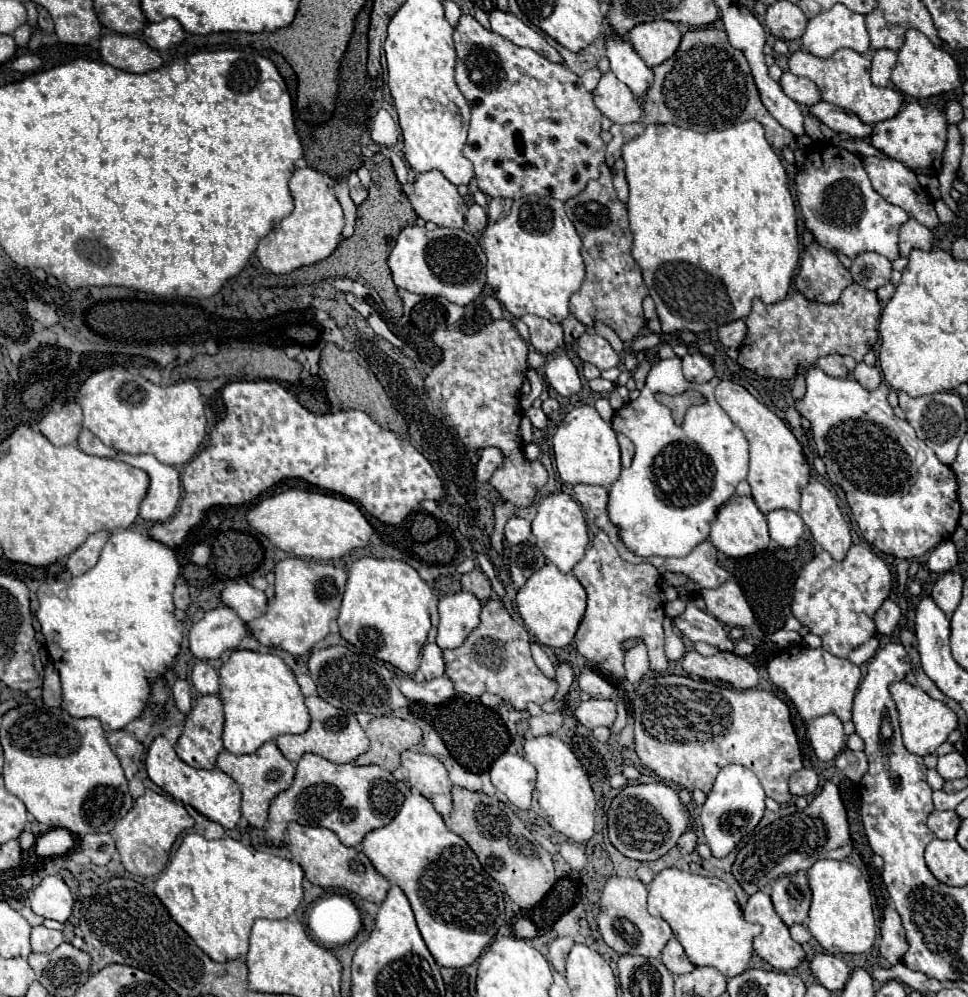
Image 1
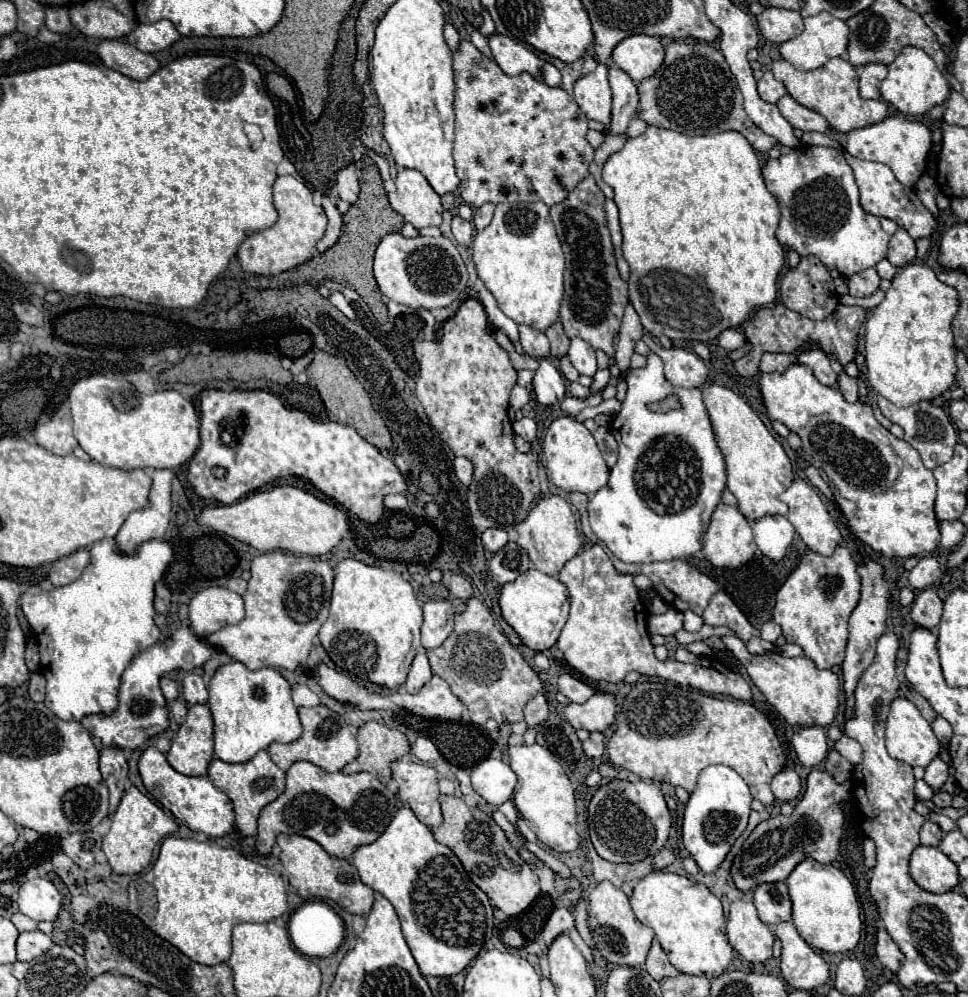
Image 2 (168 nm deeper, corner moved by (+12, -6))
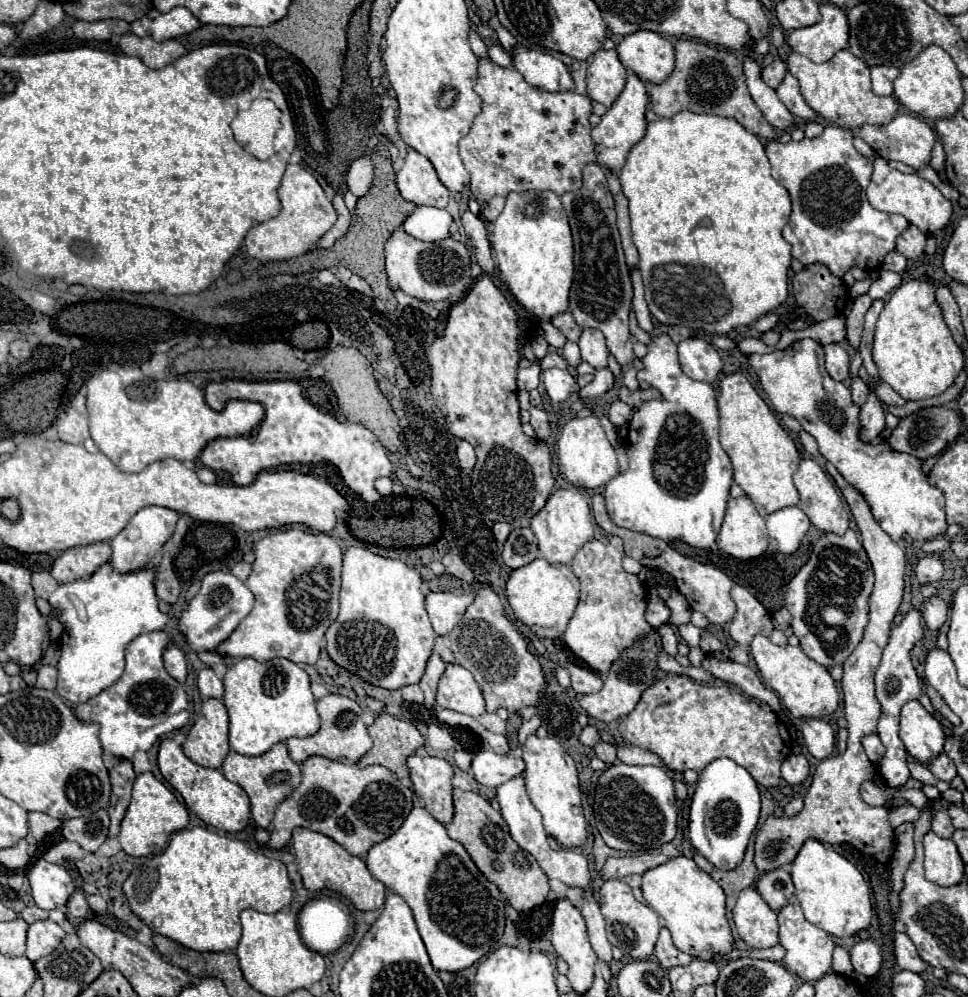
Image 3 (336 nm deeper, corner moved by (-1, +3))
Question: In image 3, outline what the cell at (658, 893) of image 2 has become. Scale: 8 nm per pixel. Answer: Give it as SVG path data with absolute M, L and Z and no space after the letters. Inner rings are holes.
M678 856L644 872L642 894L646 902L662 918L662 924L670 930L674 946L692 958L712 958L730 954L734 950L732 928L726 918L726 894L710 874L700 870L692 858Z

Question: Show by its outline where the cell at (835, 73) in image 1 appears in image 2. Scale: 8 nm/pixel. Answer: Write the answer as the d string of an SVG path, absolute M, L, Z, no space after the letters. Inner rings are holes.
M837 57L837 59L829 59L821 69L815 71L797 71L791 63L787 63L785 59L777 59L771 65L771 71L775 75L775 79L779 79L787 93L803 107L817 111L819 115L825 117L827 125L831 129L835 129L837 133L849 133L853 129L861 129L873 123L879 123L887 117L887 103L881 99L861 99L859 97L859 89L857 89L857 81L859 75L855 71L853 65L849 65L849 61Z

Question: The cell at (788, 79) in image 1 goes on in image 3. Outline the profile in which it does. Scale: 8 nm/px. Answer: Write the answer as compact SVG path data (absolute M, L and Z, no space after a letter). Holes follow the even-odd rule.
M774 60L770 66L766 66L766 68L762 70L762 80L764 80L770 88L778 88L778 86L782 84L786 72L788 72L786 62L782 62L782 60Z

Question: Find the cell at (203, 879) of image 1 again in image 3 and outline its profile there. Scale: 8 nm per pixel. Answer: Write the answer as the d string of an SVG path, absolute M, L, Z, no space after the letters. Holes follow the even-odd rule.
M204 826L174 832L162 854L150 858L128 876L124 894L128 896L134 914L140 916L152 932L168 936L198 952L234 952L240 942L240 912L248 908L266 914L280 912L292 900L292 882L284 862L272 860L264 856L261 849L253 849L238 839L220 835Z

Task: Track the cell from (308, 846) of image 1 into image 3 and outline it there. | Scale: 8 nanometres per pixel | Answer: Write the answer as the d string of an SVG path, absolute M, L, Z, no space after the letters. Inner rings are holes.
M296 828L292 832L292 842L294 842L294 854L296 854L296 864L302 874L304 886L308 890L334 890L346 896L348 900L354 902L358 910L378 910L384 906L386 898L386 888L382 882L378 882L370 872L368 866L362 858L348 854L340 844L336 844L332 838L312 832L308 828Z

